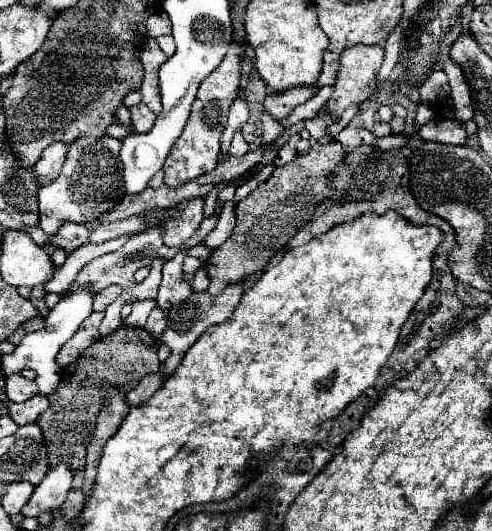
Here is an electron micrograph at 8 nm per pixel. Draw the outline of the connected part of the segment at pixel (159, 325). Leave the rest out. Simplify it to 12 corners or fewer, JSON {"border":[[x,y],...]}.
{"border":[[157,305],[147,319],[145,330],[161,339],[167,329],[167,309]]}

